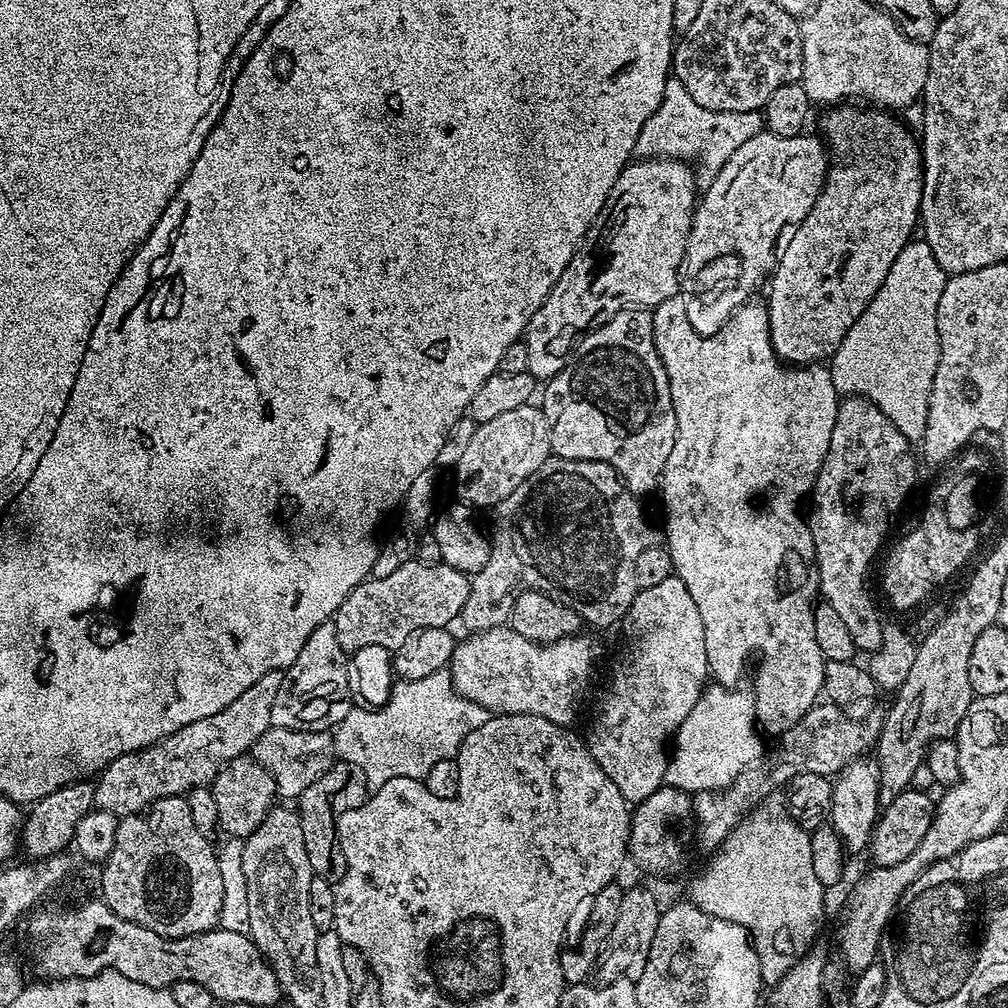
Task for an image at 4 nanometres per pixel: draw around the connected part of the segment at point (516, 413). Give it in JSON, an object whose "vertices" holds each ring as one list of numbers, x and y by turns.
{"vertices":[[531,403,518,406,518,410,509,410,507,414,498,414,490,422,478,424,474,438,470,438,462,458,458,458,454,469,456,475,457,501,473,509,495,509,501,504,538,466,545,464,552,456,550,430,539,407,532,408]]}

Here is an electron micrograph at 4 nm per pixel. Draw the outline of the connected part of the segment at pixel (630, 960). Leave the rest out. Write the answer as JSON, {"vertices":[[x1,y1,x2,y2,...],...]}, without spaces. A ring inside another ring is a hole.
{"vertices":[[640,886,625,889,621,908,618,909,617,921,614,922,610,938,604,943,594,969,594,978,597,983,609,984,625,976,635,982,642,976,654,942,661,911,662,906,658,904,652,891]]}

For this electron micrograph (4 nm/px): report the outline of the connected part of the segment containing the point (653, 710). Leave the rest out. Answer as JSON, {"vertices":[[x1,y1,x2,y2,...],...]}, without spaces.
{"vertices":[[675,574,656,583,650,589,639,589,623,621,624,645,612,668,608,689,600,700,600,709,592,720,592,729,586,732,586,743,594,762,610,774,610,782,618,786,625,800,639,802,650,798,654,790,664,784,664,775,670,759,670,741,680,724,694,710,709,679,706,630,702,630,702,614,694,603,690,590]]}

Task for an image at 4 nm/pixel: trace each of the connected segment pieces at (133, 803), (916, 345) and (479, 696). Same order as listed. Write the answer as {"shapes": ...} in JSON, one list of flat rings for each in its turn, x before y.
{"shapes":[[[283,671,262,674,246,694,234,698,226,710,214,714,210,718,202,718,198,722,190,722,190,726,182,726,174,734,162,738,157,744,151,744,149,748,143,748,130,754,122,754,114,758,99,773,96,785,95,807,102,812,109,812,121,818,143,813,152,807,154,802,171,796,184,796,196,787,209,787,218,773,224,769,234,758,251,753,254,742,266,734,266,730,272,727,270,722,270,710,274,710,274,698,278,694,278,686,282,686]],[[922,238,909,240,902,254,894,258,894,266,890,266,890,274,886,274,878,294,874,294,864,313,856,319,854,326,850,326,846,338,842,338,836,353,830,358,830,371,837,393,845,397,863,396,871,404,878,405,888,421,910,442,919,441,926,430,930,390,940,357,936,315,945,279,946,273,942,266,938,266,938,258,934,258,928,243]],[[511,626,465,635,465,640,461,639,457,643,450,661,452,685,458,696,482,706,490,714,534,714,555,724,571,725,571,720,580,708,580,699,588,688,592,667,596,664,596,648,591,638,584,635,567,636,553,644,530,642,530,638,522,638,522,634,518,634]]]}

